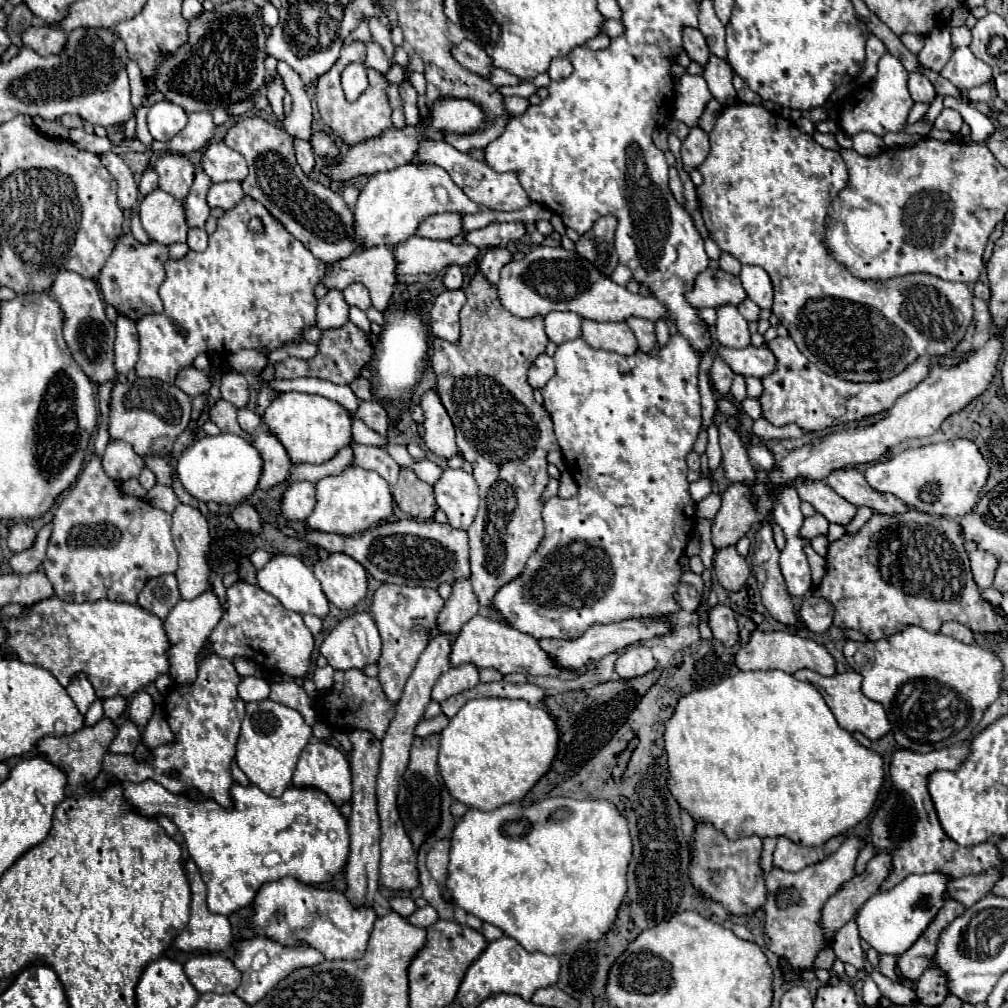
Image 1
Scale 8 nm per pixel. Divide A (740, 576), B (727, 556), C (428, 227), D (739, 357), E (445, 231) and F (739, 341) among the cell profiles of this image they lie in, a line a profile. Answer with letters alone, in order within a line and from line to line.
A B
C E
D
F

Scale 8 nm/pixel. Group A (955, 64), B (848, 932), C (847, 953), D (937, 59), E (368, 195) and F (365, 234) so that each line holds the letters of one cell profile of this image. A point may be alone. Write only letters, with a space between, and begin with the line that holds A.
A
B C
D
E F

